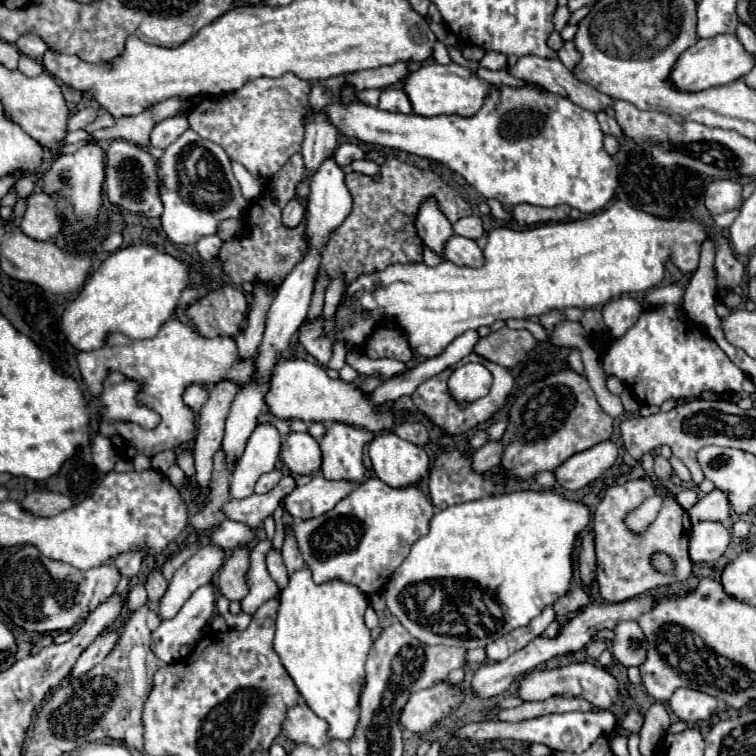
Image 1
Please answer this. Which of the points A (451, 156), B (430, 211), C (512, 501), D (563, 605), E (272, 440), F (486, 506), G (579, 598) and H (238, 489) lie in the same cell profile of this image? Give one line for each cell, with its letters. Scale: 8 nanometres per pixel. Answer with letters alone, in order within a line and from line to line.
A
B
C F
D G
E H

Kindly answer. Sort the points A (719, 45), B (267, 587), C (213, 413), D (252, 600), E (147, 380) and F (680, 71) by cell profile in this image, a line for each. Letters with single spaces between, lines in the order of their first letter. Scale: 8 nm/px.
A F
B D
C
E

